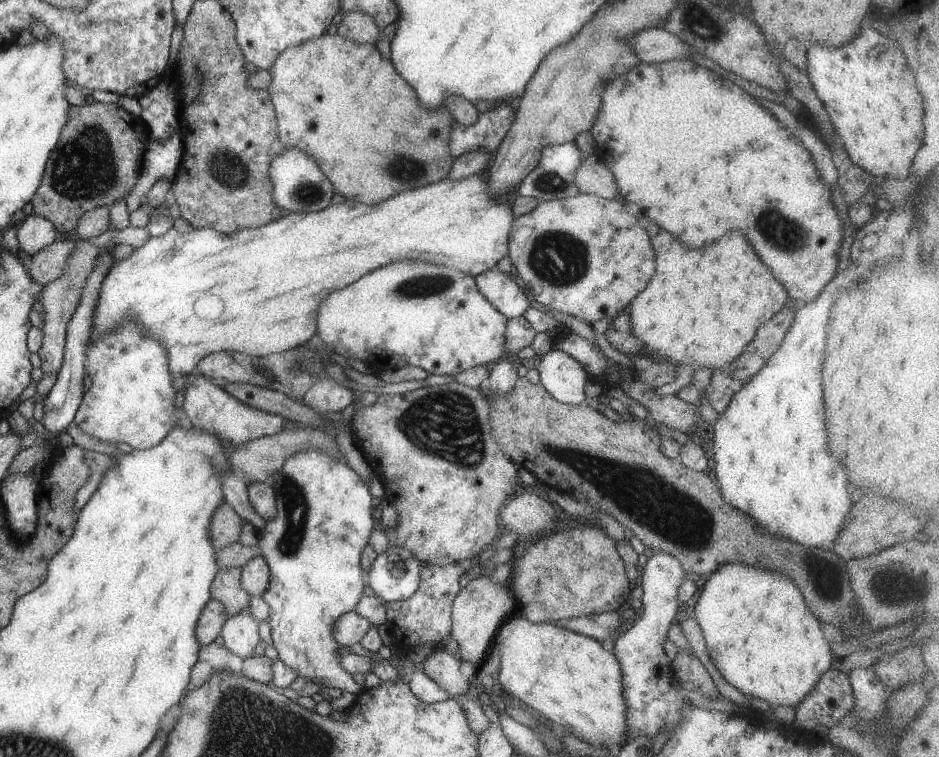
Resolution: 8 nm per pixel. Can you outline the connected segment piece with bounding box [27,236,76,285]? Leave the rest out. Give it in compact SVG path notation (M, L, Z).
M64 236L57 238L52 244L41 248L34 256L33 263L27 268L28 274L39 285L56 280L63 271L66 259L70 256L76 242L63 242Z

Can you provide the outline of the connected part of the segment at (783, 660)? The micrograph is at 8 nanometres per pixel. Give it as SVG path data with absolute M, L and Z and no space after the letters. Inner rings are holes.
M724 563L721 564L706 581L703 592L695 607L695 618L703 632L709 656L720 674L735 686L742 694L753 696L754 698L762 698L772 704L780 704L780 706L791 706L795 708L797 704L807 695L812 692L814 685L818 679L830 668L834 660L833 652L830 651L830 644L824 638L822 628L820 628L820 620L807 605L804 595L800 589L794 584L794 581L780 571L767 569L764 567L755 567L754 565L745 565L742 563Z

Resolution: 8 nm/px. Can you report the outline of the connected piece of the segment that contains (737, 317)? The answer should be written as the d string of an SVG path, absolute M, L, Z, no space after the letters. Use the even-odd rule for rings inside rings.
M662 230L660 234L652 237L651 243L655 250L654 274L650 282L646 285L646 288L632 299L628 310L632 334L643 343L643 354L656 361L666 360L678 366L681 364L686 364L686 366L691 365L694 369L708 368L713 372L725 369L733 360L736 360L736 358L743 353L745 346L756 336L757 328L760 328L760 325L768 322L773 316L776 316L776 313L782 310L782 307L785 306L785 303L789 299L786 287L772 274L768 266L756 256L754 248L750 248L750 244L748 244L740 234L736 234L736 230L724 234L720 240L716 240L716 244L708 246L706 250L704 250L704 248L700 248L700 250L684 248L672 234L668 234L668 232L664 232L664 230Z

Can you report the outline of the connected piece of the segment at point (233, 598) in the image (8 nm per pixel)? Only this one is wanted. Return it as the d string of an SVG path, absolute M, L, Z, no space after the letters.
M241 567L220 568L210 587L211 598L222 603L229 616L249 608L251 596L242 588L241 572Z

